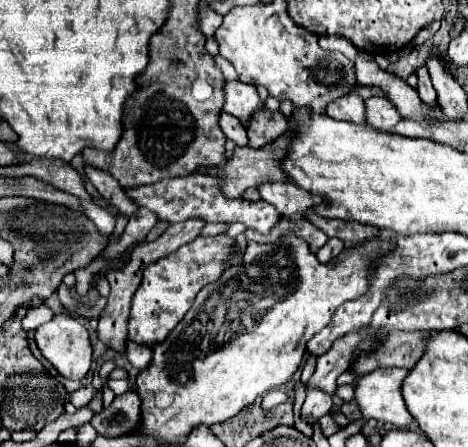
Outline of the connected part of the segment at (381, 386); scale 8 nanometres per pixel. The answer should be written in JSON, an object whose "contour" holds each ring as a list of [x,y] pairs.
{"contour":[[[377,368],[359,380],[355,400],[365,420],[375,418],[391,422],[397,428],[407,428],[413,422],[401,394],[401,384],[407,372],[407,368]]]}

